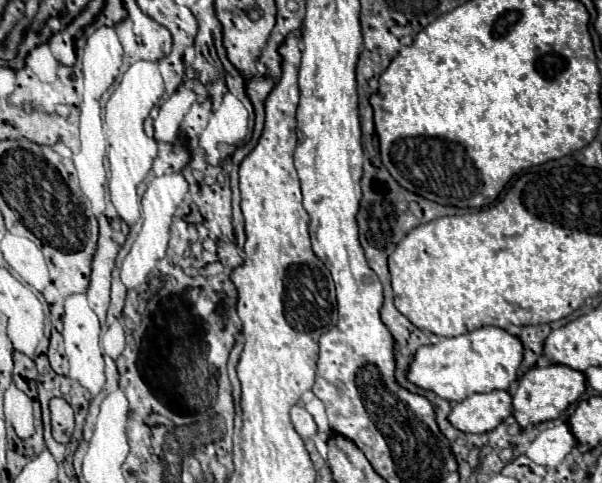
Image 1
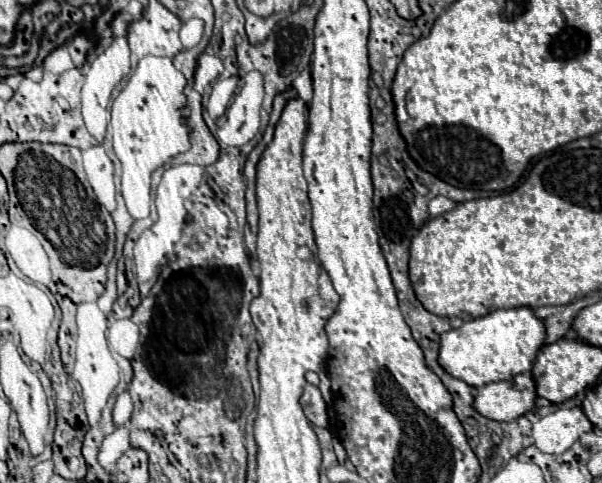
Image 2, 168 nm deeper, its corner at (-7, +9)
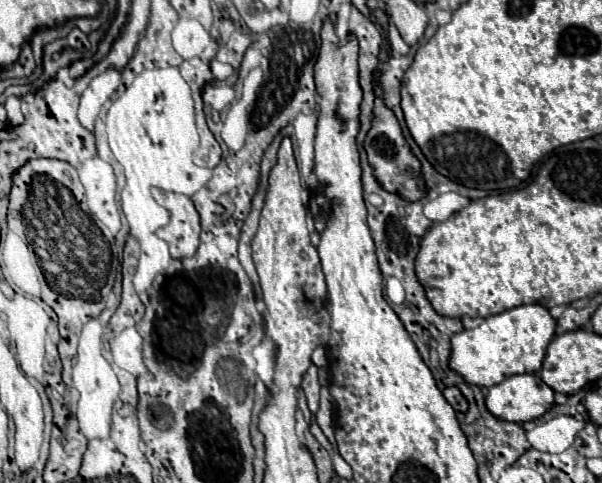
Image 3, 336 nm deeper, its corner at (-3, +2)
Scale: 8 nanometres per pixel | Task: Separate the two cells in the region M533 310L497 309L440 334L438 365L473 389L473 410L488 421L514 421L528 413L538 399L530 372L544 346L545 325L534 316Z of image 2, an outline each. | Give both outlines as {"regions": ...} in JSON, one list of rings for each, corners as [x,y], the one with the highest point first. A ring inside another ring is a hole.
{"regions":[[[[497,309],[484,317],[470,319],[459,328],[440,334],[438,365],[472,389],[497,381],[507,381],[519,374],[530,374],[538,352],[544,346],[545,325],[534,316],[534,309]]],[[[519,374],[507,381],[497,381],[473,389],[475,412],[494,422],[511,422],[528,413],[538,399],[531,374]]]]}

